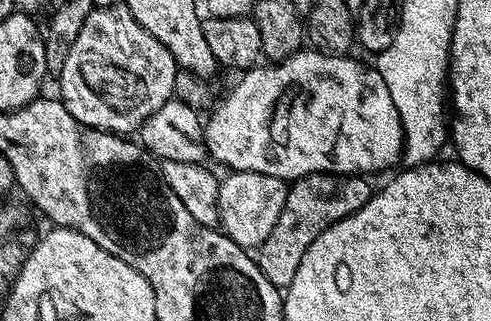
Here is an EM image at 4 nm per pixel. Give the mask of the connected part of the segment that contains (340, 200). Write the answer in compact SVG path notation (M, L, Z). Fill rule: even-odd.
M305 175L301 179L292 180L288 184L287 201L283 205L283 211L279 213L279 219L275 221L275 227L271 229L271 233L267 233L267 241L263 241L255 251L263 277L267 277L267 281L271 281L271 285L279 289L289 287L291 281L295 281L295 272L299 270L299 261L303 261L303 253L311 249L315 237L319 237L331 225L343 221L343 217L367 205L375 190L374 184L369 183L372 182L363 175Z

